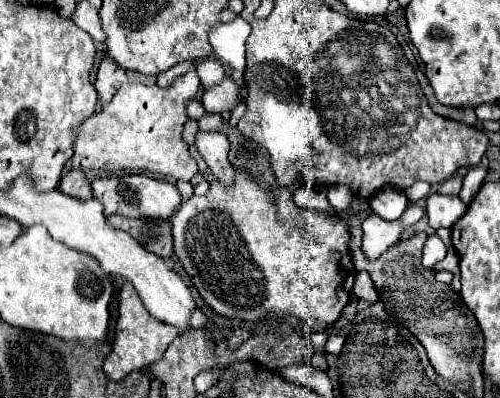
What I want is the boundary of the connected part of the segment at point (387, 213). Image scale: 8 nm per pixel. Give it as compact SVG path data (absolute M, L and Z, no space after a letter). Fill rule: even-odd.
M383 188L371 196L371 210L385 220L397 220L409 206L409 200L399 188Z

